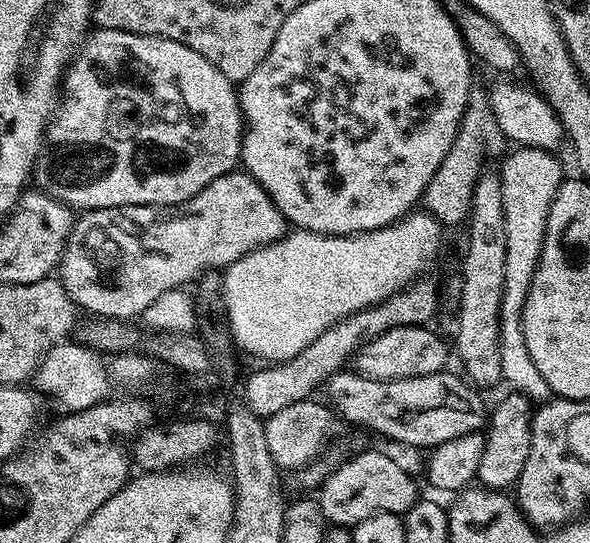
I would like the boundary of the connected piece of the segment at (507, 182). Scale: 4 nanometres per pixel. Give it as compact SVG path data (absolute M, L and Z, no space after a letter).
M515 149L515 157L507 157L503 161L501 176L503 179L503 206L505 207L505 231L507 232L507 254L505 255L505 279L503 280L503 302L499 316L499 350L501 351L501 371L503 381L511 384L510 388L523 394L532 403L542 403L552 396L549 383L545 383L541 371L533 367L533 359L529 355L529 347L525 347L523 334L523 308L529 295L529 287L533 283L533 275L537 271L537 263L541 255L541 247L545 239L545 227L549 219L549 211L560 185L565 180L563 165L555 158L556 154L549 149Z

